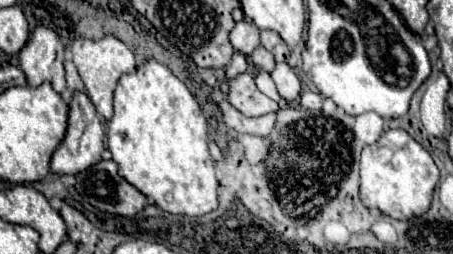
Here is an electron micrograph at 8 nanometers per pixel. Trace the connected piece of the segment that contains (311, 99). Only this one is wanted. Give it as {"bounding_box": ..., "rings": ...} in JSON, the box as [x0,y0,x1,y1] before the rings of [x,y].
{"bounding_box":[300,88,322,110],"rings":[[[306,88],[306,90],[300,94],[300,104],[302,104],[302,108],[306,108],[306,110],[322,110],[322,96]]]}

